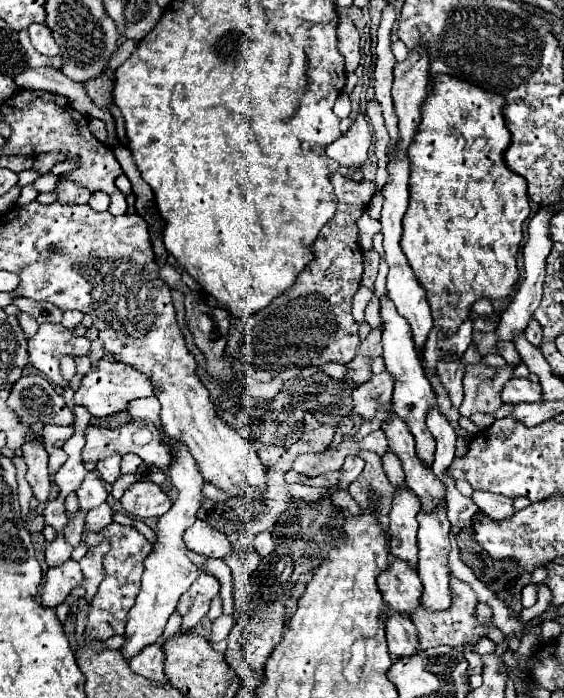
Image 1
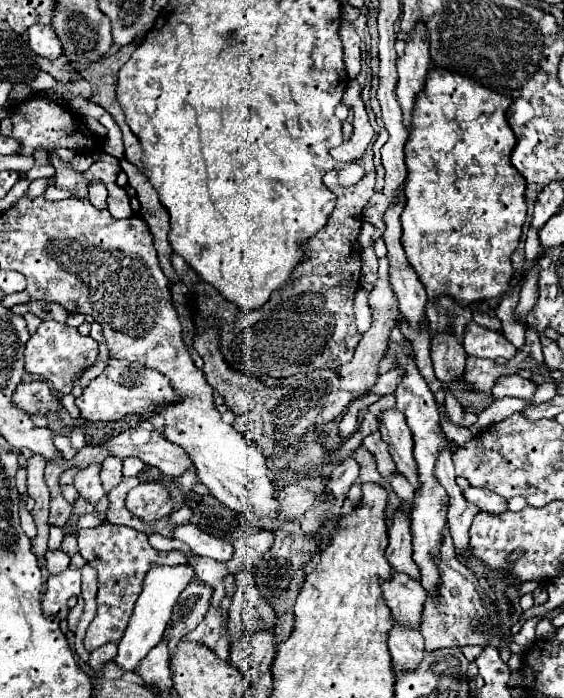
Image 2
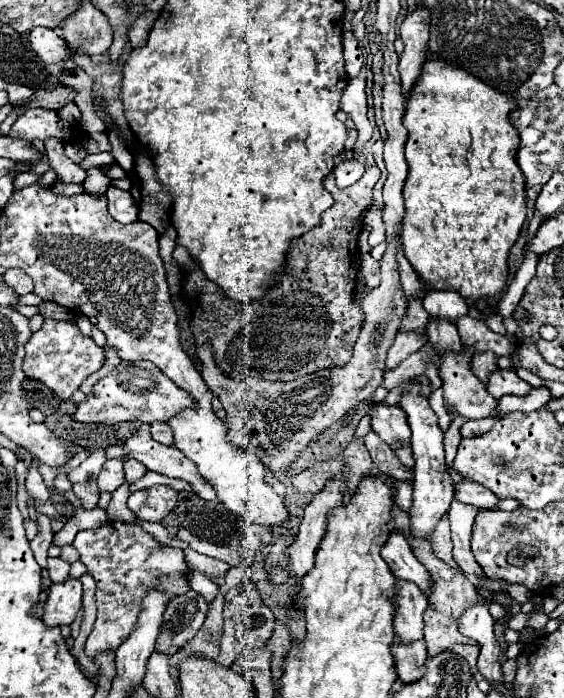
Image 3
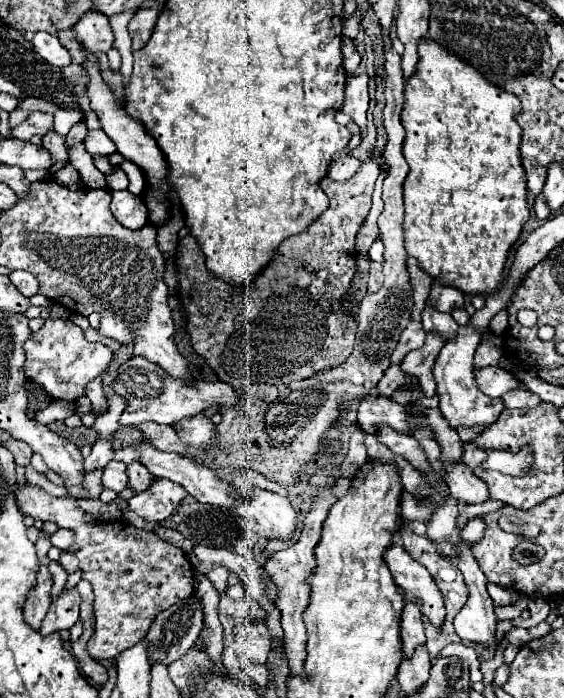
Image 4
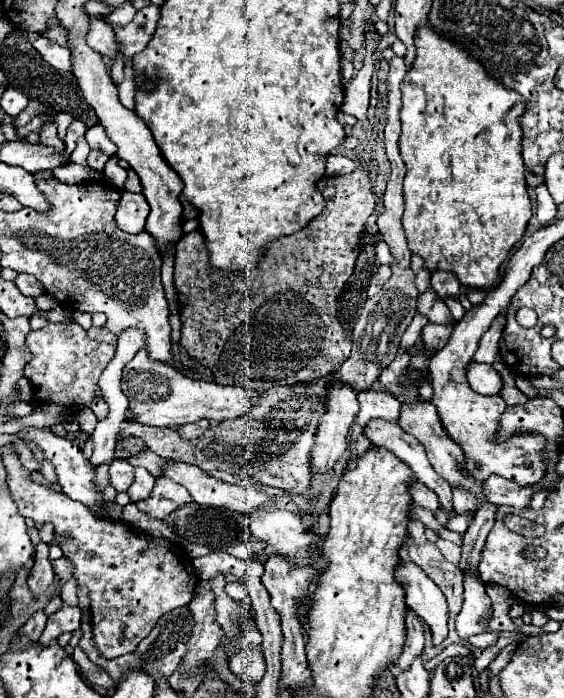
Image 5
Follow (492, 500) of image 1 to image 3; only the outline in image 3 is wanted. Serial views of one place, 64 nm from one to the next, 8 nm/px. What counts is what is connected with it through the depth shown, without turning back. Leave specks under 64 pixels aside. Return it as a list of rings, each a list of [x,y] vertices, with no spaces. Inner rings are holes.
[[[462,480],[460,484],[454,486],[456,488],[456,498],[464,504],[472,504],[476,508],[484,508],[484,510],[494,510],[500,502],[500,498],[490,492],[488,488],[476,484],[476,482],[470,482],[470,480]]]

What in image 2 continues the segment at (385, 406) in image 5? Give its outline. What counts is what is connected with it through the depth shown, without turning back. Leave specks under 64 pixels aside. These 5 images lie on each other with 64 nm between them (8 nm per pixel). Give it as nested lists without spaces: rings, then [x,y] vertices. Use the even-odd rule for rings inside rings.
[[[394,408],[382,412],[380,414],[380,434],[382,434],[382,440],[388,444],[388,450],[394,458],[400,474],[404,474],[408,478],[408,482],[418,490],[422,484],[418,480],[416,460],[412,456],[414,440],[412,440],[412,432],[404,420],[404,414],[396,412]]]

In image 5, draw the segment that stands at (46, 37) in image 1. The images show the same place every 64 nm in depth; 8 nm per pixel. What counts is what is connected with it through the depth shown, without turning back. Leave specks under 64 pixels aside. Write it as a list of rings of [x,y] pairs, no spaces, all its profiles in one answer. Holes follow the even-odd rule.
[[[38,36],[32,46],[34,46],[34,48],[40,52],[40,56],[42,56],[48,64],[52,64],[56,70],[70,70],[70,50],[68,50],[68,48],[56,44],[54,40],[50,40],[50,38],[46,38],[46,36]]]

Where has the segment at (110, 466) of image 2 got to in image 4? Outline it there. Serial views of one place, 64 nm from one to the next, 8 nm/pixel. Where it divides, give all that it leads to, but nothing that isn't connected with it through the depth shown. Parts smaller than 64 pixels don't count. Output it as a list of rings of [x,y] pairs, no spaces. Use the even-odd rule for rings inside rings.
[[[108,462],[104,466],[104,474],[102,474],[102,486],[110,488],[114,492],[122,492],[128,486],[128,476],[126,476],[126,464],[124,462]]]

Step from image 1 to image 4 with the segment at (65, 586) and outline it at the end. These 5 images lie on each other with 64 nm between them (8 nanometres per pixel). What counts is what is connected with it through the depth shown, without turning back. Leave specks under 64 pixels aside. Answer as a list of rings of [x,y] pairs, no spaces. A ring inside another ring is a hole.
[[[64,588],[60,592],[60,596],[52,600],[40,632],[52,634],[52,632],[58,632],[58,630],[64,630],[64,628],[72,628],[74,622],[78,620],[80,602],[82,602],[82,598],[80,598],[76,588]]]

